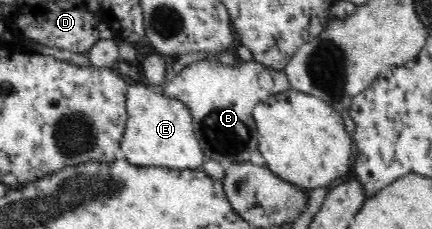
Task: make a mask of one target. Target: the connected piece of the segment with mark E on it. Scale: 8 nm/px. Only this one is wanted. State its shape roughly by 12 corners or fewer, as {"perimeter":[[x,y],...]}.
{"perimeter":[[161,87],[126,88],[122,157],[196,170],[192,113]]}

